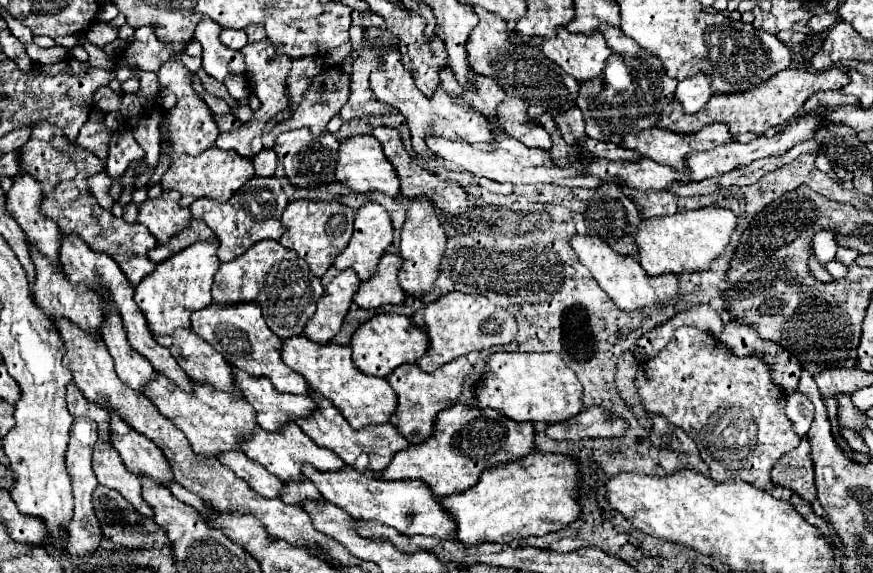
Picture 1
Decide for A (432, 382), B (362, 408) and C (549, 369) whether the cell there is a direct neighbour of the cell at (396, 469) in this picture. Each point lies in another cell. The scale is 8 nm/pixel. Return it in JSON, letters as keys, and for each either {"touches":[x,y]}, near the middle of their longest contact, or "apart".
{"A":{"touches":[434,424]},"B":"apart","C":{"touches":[503,413]}}

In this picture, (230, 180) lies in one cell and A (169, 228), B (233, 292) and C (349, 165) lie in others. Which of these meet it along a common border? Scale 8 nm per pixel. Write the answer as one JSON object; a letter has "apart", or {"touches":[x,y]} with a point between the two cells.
{"A":{"touches":[175,190]},"B":"apart","C":"apart"}

